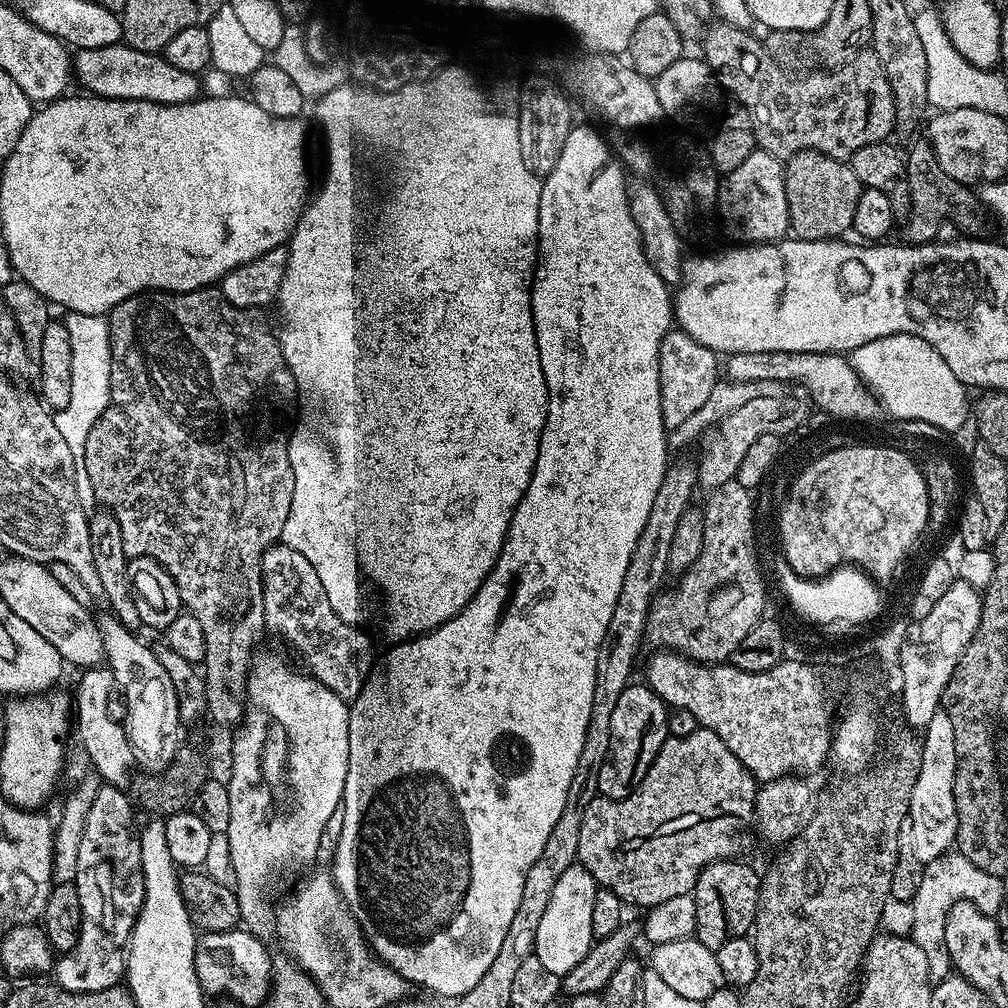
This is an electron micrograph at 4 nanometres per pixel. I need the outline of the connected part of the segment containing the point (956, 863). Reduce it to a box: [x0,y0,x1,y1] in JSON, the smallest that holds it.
[910,850,1006,981]

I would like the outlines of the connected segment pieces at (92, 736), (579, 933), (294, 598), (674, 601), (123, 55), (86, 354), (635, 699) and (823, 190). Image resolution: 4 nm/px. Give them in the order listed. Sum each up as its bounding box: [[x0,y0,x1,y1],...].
[[74,666,136,789],[534,862,598,977],[262,542,374,702],[644,478,765,664],[72,42,201,104],[55,312,112,462],[598,682,669,800],[784,150,862,240]]

